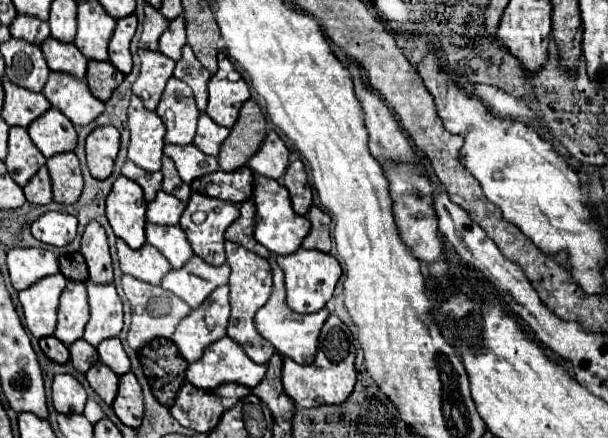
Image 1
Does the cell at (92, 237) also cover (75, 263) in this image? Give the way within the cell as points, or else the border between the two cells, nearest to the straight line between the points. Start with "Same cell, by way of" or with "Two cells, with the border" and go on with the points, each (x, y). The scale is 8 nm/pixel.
Two cells, with the border (80, 252), (83, 255), (83, 258), (85, 258), (85, 262), (87, 263), (89, 279)

